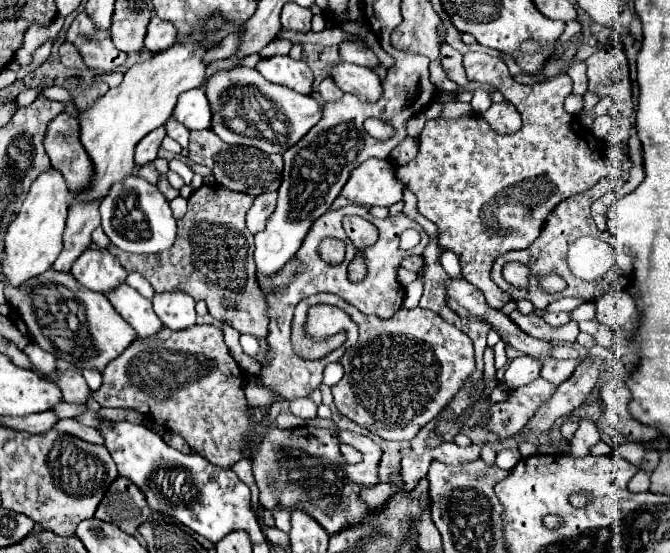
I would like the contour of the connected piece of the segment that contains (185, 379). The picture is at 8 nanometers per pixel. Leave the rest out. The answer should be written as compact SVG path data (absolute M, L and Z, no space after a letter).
M191 326L187 330L173 332L163 328L151 336L151 340L135 338L135 344L127 348L121 356L111 360L103 370L103 384L93 398L107 408L133 408L157 422L159 426L181 434L195 452L205 456L211 464L219 468L233 468L243 458L243 450L253 450L259 444L261 432L269 428L269 414L263 420L253 418L253 408L247 404L243 392L243 370L237 366L231 350L223 340L223 332L215 326Z

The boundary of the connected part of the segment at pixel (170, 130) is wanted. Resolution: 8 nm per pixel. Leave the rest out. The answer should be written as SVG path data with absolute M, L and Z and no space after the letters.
M171 118L171 120L165 124L165 128L167 128L167 136L171 136L171 138L177 140L183 148L187 148L187 142L189 142L189 130L187 130L183 124L179 124L175 118Z

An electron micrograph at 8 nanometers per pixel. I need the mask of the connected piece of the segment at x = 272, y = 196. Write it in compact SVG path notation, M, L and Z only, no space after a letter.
M265 192L263 196L257 196L255 198L253 206L247 212L247 228L253 234L257 234L259 230L265 228L265 220L269 218L269 214L275 208L275 200L277 200L277 194L275 192Z

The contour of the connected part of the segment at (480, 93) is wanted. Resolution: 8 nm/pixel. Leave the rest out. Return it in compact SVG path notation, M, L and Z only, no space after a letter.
M475 88L473 90L473 100L471 100L471 106L475 108L477 114L483 114L489 106L491 106L491 96L485 88Z

